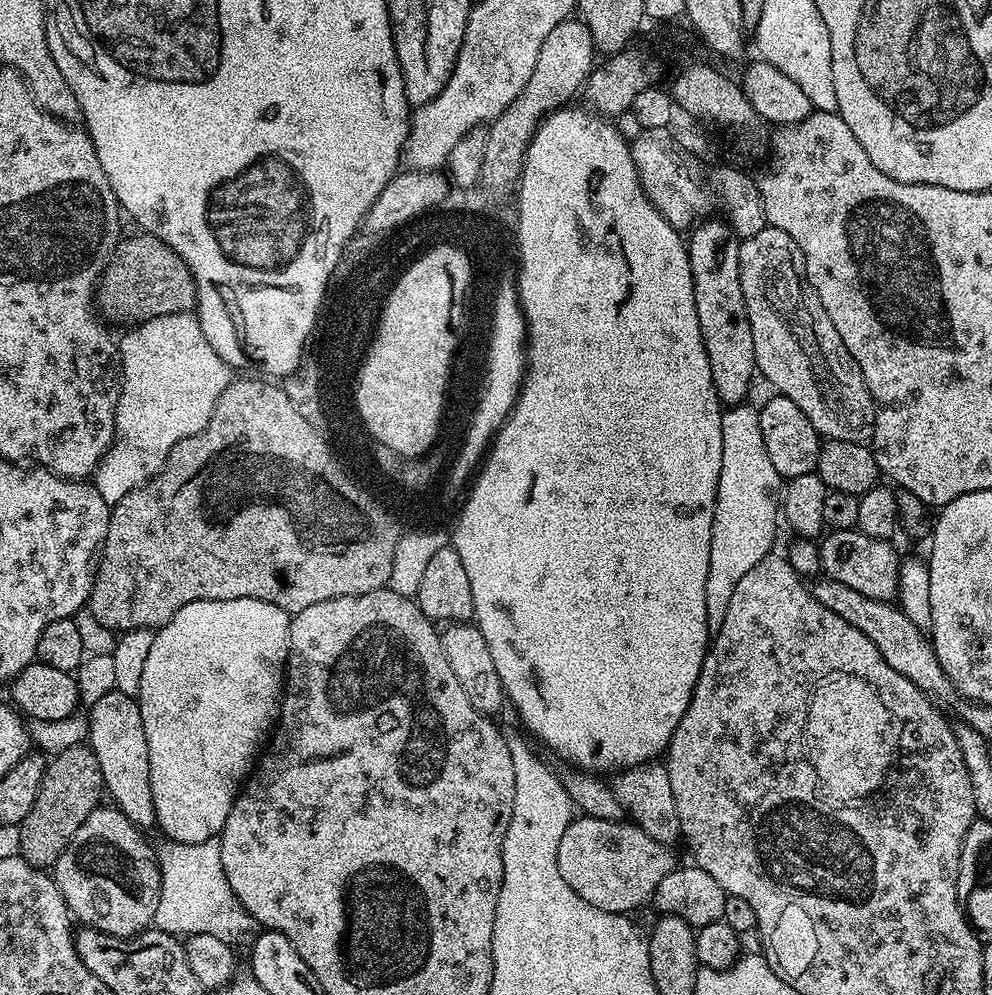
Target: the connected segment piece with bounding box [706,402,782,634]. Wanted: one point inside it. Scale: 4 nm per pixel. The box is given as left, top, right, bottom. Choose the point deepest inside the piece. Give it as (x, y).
(749, 488)

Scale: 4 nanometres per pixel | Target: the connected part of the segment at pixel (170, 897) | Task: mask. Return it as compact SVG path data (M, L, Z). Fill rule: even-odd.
M219 839L201 844L164 842L161 848L155 849L154 855L160 866L160 897L154 924L161 932L169 932L177 938L212 934L231 946L238 945L239 940L251 942L256 939L256 919L238 902L222 870Z

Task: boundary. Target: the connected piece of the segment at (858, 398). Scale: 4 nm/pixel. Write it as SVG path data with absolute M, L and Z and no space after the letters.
M765 226L753 236L743 237L738 254L738 274L750 330L754 334L754 358L759 375L764 375L779 395L790 398L790 402L810 418L821 437L855 444L871 441L876 403L862 378L862 370L858 370L858 362L850 358L850 350L846 350L838 330L834 330L834 322L830 322L822 298L818 298L814 286L810 286L810 278L806 278L806 262L798 242L794 242L786 230L771 226Z

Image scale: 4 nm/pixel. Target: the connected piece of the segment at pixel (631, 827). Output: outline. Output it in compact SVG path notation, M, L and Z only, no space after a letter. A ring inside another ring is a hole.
M581 815L573 819L570 826L566 826L566 834L562 834L562 842L558 842L558 871L562 878L566 878L566 886L578 894L590 906L598 906L598 910L632 914L635 908L640 908L644 903L651 901L658 890L658 882L666 878L674 867L672 861L673 849L669 845L658 842L646 834L634 822L624 824L623 819L603 820L593 816Z

